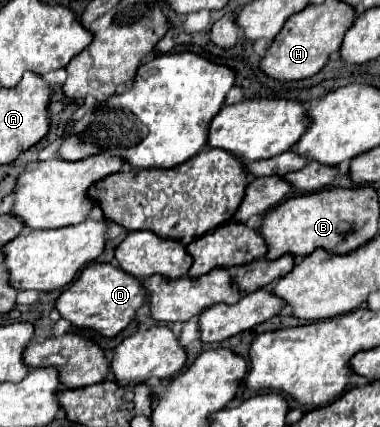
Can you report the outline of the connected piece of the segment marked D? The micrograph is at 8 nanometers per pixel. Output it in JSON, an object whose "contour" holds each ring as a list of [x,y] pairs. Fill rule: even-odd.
{"contour":[[[88,264],[80,276],[60,294],[56,300],[56,308],[62,318],[70,320],[78,330],[90,330],[102,336],[116,336],[124,330],[136,316],[138,308],[148,302],[148,290],[142,286],[138,278],[124,272],[112,264]]]}

